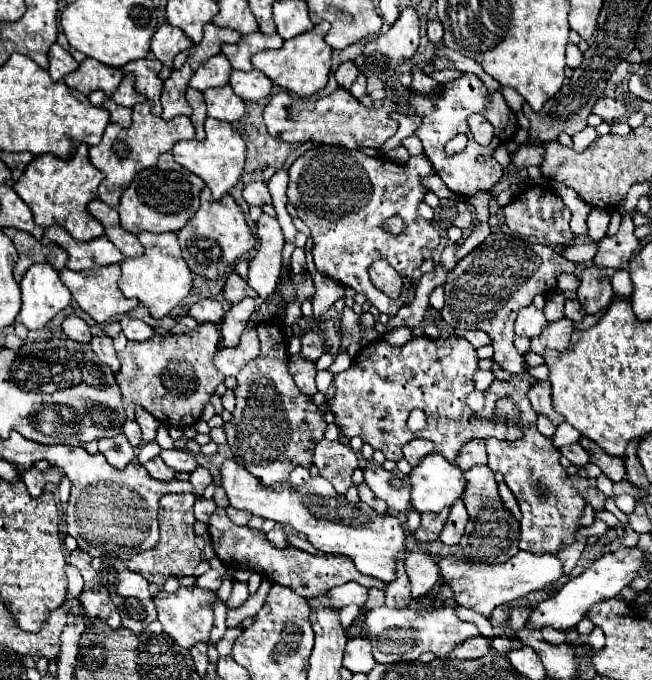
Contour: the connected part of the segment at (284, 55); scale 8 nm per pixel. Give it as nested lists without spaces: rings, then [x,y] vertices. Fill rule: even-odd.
[[[321,22],[315,28],[311,28],[309,32],[299,34],[297,38],[291,38],[283,44],[283,48],[279,50],[265,50],[259,52],[251,58],[251,64],[261,70],[267,78],[273,80],[273,84],[301,96],[313,96],[315,92],[323,90],[327,86],[329,80],[329,68],[331,68],[331,48],[325,44],[323,36],[329,32],[331,24],[329,22]]]

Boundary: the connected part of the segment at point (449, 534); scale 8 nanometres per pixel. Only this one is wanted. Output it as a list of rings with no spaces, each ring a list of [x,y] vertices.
[[[457,500],[457,504],[453,504],[451,508],[451,514],[439,534],[439,540],[447,546],[455,546],[459,544],[463,532],[465,532],[465,524],[467,524],[469,516],[467,516],[467,510],[465,510],[465,504],[461,500]]]

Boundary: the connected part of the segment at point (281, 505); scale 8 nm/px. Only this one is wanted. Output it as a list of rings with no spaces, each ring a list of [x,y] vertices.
[[[225,460],[221,466],[221,486],[225,488],[233,508],[247,510],[253,516],[269,518],[277,524],[289,524],[297,532],[305,534],[317,550],[353,560],[355,568],[365,576],[373,576],[381,582],[395,580],[395,554],[405,546],[405,530],[399,520],[389,514],[377,516],[375,510],[363,502],[347,502],[347,498],[337,494],[325,478],[309,478],[305,482],[305,494],[291,482],[289,488],[277,490],[273,486],[263,486],[235,460]]]

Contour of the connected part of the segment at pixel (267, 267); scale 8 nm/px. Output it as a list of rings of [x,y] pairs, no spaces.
[[[263,214],[257,222],[259,250],[249,260],[247,284],[259,294],[261,300],[271,296],[281,278],[281,250],[285,244],[277,218]]]

